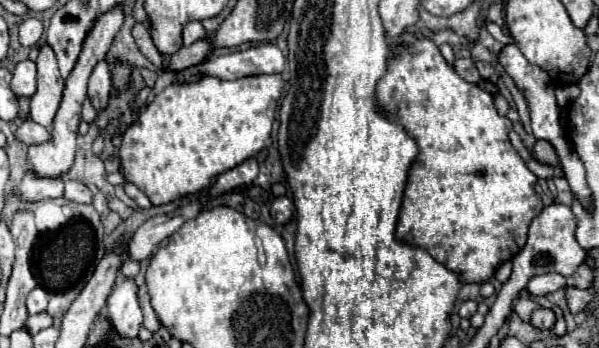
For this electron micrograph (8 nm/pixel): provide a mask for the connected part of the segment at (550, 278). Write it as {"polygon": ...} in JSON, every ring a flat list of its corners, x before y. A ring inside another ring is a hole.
{"polygon":[[545,273,545,275,533,277,533,279,529,281,529,285,527,285,527,291,529,291,531,295,537,295,537,297,539,297,539,295,553,293,553,291,565,287,565,285,567,285,567,281,565,281,563,275,559,275,559,273]]}

